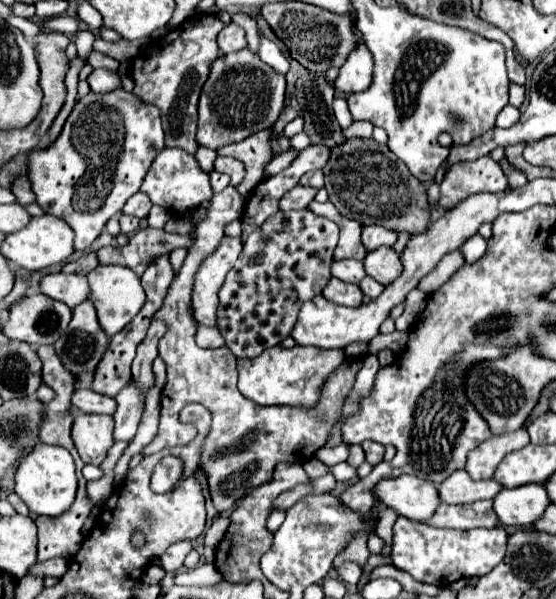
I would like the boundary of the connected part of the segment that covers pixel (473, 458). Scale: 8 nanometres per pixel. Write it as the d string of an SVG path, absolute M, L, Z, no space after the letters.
M519 429L519 431L507 433L507 435L499 435L499 437L491 437L469 453L465 471L475 479L491 479L497 465L503 461L503 457L507 453L523 449L527 443L529 443L527 429Z

